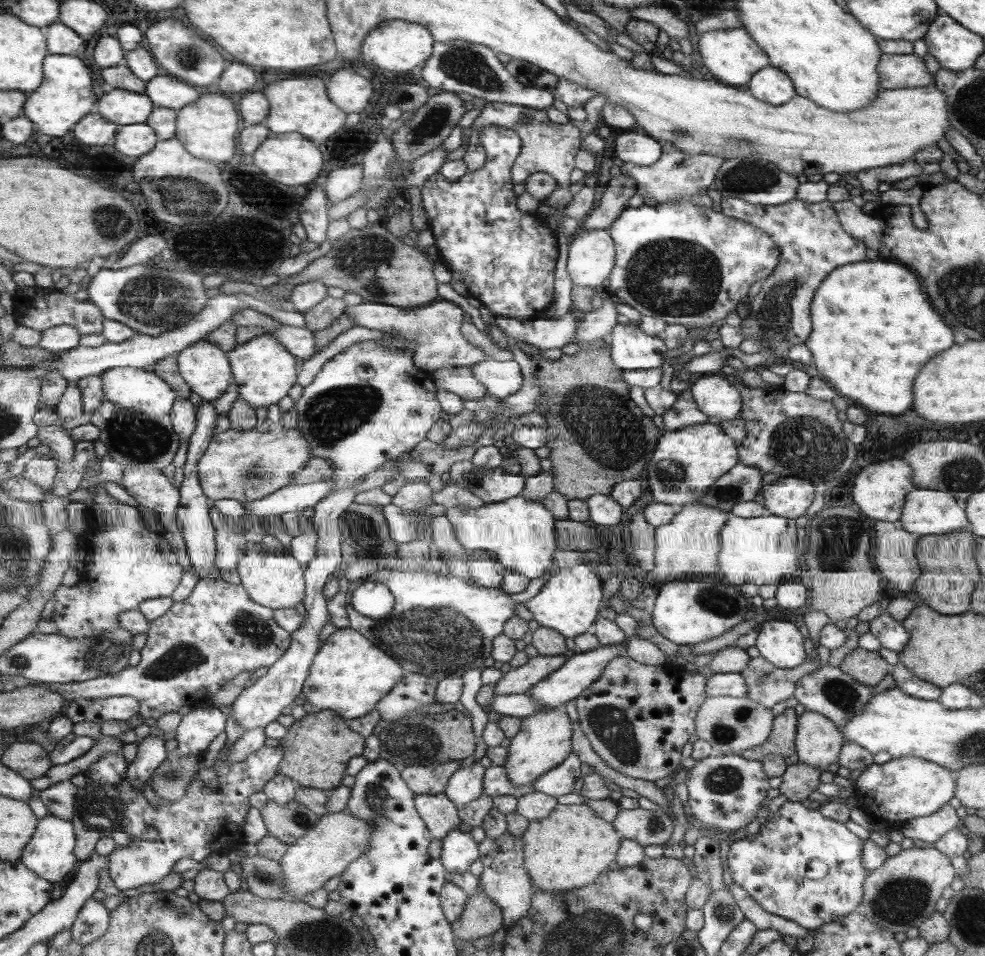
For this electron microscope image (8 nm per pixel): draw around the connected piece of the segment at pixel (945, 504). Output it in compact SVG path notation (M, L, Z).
M911 488L899 522L907 532L920 537L957 532L969 527L966 510L954 495L935 489Z

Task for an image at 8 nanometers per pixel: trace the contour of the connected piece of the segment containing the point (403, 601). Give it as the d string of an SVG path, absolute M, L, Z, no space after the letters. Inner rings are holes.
M377 570L371 576L367 576L366 581L386 586L393 595L393 606L383 618L365 618L351 604L352 591L364 583L364 580L355 581L344 594L344 608L347 612L349 628L362 633L373 645L383 648L383 652L387 652L387 656L395 656L395 660L411 662L400 661L403 664L403 669L410 670L410 665L415 664L415 666L422 668L422 675L431 677L437 682L445 677L461 677L466 670L481 665L483 660L490 655L493 640L502 634L507 620L515 616L513 606L517 603L509 599L504 591L499 591L498 588L483 588L475 585L474 582L470 585L469 582L450 574L439 576L434 573L421 573L420 570L407 574L395 572L395 570Z

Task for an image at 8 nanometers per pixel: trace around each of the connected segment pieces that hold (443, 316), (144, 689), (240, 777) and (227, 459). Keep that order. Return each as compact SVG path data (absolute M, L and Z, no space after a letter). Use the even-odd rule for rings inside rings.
M435 301L433 304L403 309L395 305L361 302L347 305L344 314L352 320L354 326L363 326L367 330L379 330L381 333L399 333L414 342L414 364L423 371L431 373L441 367L470 367L481 363L485 353L476 346L469 344L461 334L463 310L449 301Z
M211 578L201 579L199 584L195 587L195 590L191 593L191 596L184 601L174 602L174 605L169 609L167 614L161 616L157 620L154 620L150 623L150 629L147 634L147 641L144 647L140 650L141 652L141 661L138 665L129 666L125 670L118 672L114 675L101 676L96 679L86 680L83 682L69 683L69 684L60 684L60 685L51 685L49 683L41 683L40 686L45 688L51 688L57 692L61 692L64 695L66 700L73 700L76 698L87 698L89 700L97 700L111 697L133 697L136 698L141 705L140 716L144 718L155 718L158 720L162 716L165 716L169 713L179 712L183 706L189 706L194 708L195 705L201 704L205 701L210 701L212 696L220 690L220 688L233 680L236 676L243 672L251 672L251 670L257 670L257 668L263 668L263 666L272 666L284 652L287 650L289 644L289 634L287 631L283 632L283 628L277 623L274 616L274 609L267 608L264 605L260 605L258 602L250 599L247 589L242 584L231 584L225 582L222 578L217 580L211 580Z
M280 745L276 747L261 747L259 750L252 752L247 756L247 760L231 761L229 757L229 749L226 750L225 755L215 761L214 769L217 773L218 784L214 789L205 786L205 782L201 778L194 778L194 782L189 787L187 796L170 802L164 800L162 796L158 796L159 808L155 809L149 805L145 796L141 792L136 792L131 786L128 779L124 780L116 787L120 794L120 799L124 804L124 822L123 827L131 838L131 843L126 847L117 847L111 854L108 862L108 871L110 877L116 882L117 888L129 892L133 888L145 886L145 884L155 884L163 880L165 876L169 876L173 872L173 866L183 860L183 858L192 858L197 862L205 860L209 854L229 854L237 846L245 844L243 842L243 830L245 830L245 818L247 818L247 798L253 792L259 792L266 783L274 778L277 772L278 764L281 762L283 756ZM147 826L157 829L160 838L157 841L141 840Z
M281 422L276 424L262 423L253 426L247 432L238 429L229 429L216 434L207 452L199 462L199 480L205 495L214 502L215 500L233 499L239 502L251 502L271 495L283 486L290 483L291 476L295 476L306 467L307 460L311 460L312 454L309 443L303 438L302 432L293 429L283 429Z

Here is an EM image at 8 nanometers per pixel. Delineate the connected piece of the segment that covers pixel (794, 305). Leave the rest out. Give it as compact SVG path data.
M727 198L721 200L717 208L727 216L738 217L763 230L778 245L778 264L769 276L761 280L759 292L746 305L748 315L741 319L740 330L743 340L761 340L774 351L775 357L785 357L792 346L804 343L810 336L810 304L822 280L844 264L871 260L871 249L842 229L833 204L827 200L807 204L793 198L785 204L763 206Z

